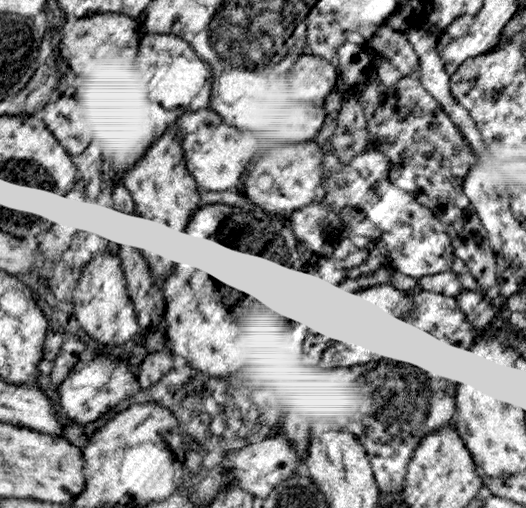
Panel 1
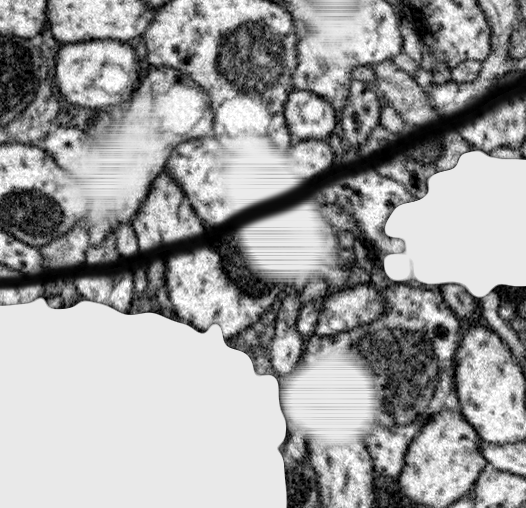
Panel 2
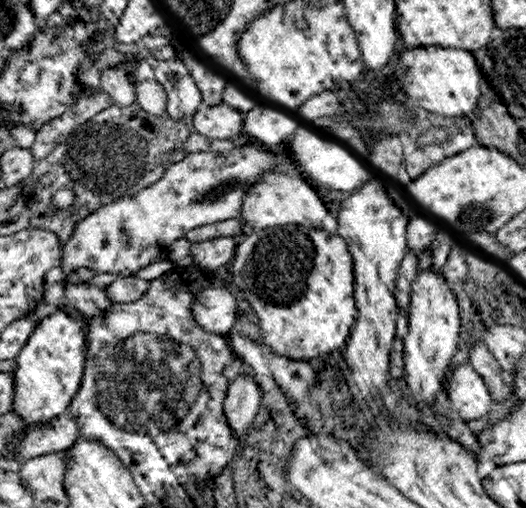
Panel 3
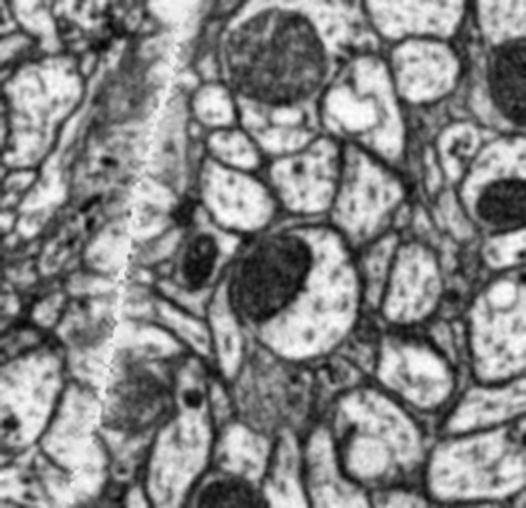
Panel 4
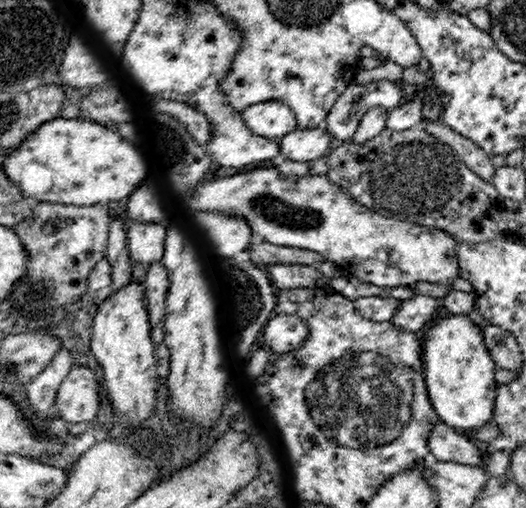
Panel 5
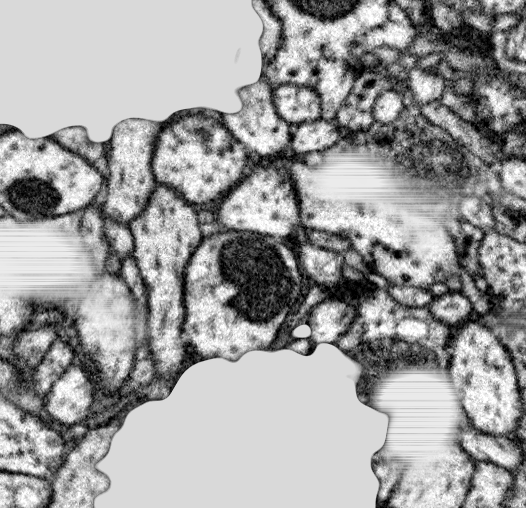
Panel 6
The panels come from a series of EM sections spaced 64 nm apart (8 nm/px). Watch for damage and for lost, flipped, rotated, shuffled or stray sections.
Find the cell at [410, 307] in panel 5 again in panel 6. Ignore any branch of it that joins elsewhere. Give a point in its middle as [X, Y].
[454, 309]

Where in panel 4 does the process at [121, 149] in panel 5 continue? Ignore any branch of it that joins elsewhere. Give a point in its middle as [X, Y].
[508, 183]

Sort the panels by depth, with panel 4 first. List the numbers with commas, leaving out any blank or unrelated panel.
4, 1, 2, 6, 3, 5

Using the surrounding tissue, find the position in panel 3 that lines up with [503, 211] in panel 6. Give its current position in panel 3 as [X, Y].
[31, 201]

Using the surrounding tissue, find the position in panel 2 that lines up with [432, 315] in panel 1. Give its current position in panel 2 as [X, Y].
[423, 314]

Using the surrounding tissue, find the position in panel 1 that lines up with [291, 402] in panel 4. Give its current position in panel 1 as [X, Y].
[224, 413]

